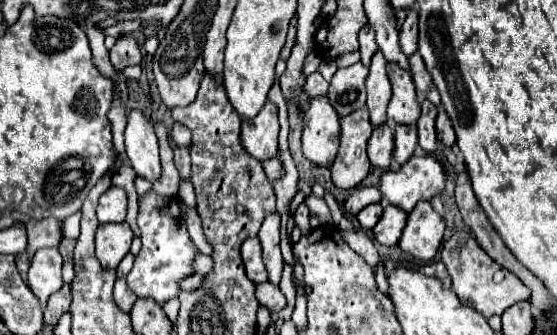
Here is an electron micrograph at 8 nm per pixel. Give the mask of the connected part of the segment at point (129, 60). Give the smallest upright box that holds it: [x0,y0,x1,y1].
[110,36,142,70]

